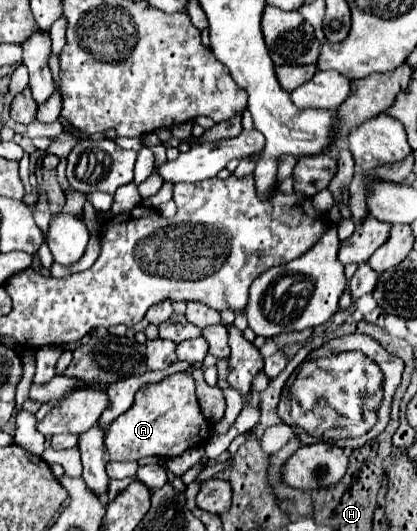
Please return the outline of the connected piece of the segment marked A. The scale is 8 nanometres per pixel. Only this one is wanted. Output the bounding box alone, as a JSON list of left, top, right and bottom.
[104,372,212,462]

